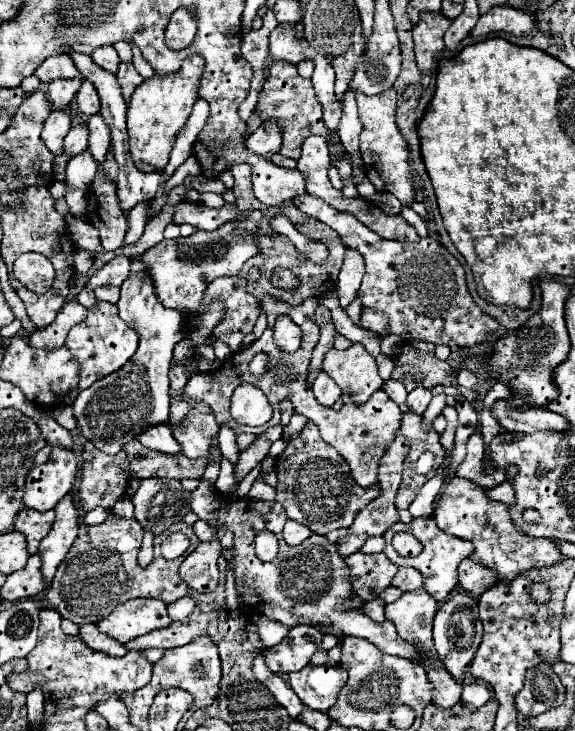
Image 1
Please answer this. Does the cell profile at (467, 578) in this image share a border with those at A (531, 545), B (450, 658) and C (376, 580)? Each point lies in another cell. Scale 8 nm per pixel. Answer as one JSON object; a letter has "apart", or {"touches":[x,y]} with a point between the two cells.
{"A":{"touches":[486,566]},"B":{"touches":[471,594]},"C":"apart"}

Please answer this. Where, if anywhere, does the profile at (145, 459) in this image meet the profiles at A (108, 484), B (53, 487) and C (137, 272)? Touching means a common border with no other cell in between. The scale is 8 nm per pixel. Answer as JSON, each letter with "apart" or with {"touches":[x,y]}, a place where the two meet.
{"A":{"touches":[128,461]},"B":"apart","C":{"touches":[127,442]}}

